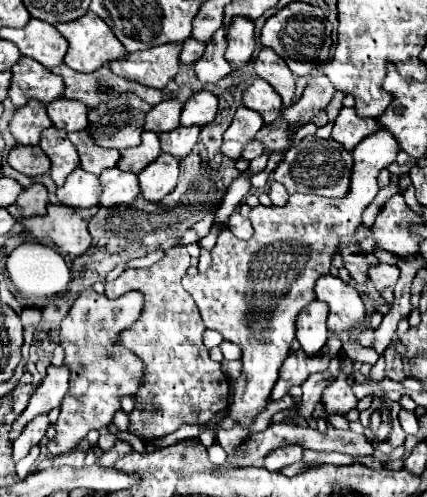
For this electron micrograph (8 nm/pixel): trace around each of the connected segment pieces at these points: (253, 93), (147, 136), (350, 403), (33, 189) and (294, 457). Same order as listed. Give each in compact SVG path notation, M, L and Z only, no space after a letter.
M257 78L243 92L243 106L257 110L265 124L271 124L281 114L281 108L283 108L277 92L273 92L273 88L269 88L269 84L265 84L265 80L261 78Z
M143 132L143 142L135 148L125 148L121 150L121 160L119 160L119 168L121 170L129 170L133 174L139 174L147 164L151 164L153 160L157 160L157 156L161 154L159 148L159 136L153 132Z
M340 360L340 372L337 378L323 390L321 402L325 404L325 412L335 412L335 414L347 414L349 410L357 408L357 398L347 384L347 375L341 370L343 360Z
M33 184L25 188L17 202L9 206L9 212L13 212L17 218L31 218L31 216L43 216L45 208L49 204L47 188L43 184Z
M297 444L283 446L283 448L277 448L277 450L269 452L269 456L265 458L263 466L269 472L279 472L283 466L289 466L293 462L299 462L301 456L303 456L303 448L301 446L297 446Z

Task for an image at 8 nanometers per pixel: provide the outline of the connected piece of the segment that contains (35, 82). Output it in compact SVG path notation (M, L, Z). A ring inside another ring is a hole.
M23 56L11 68L11 72L13 72L13 80L9 88L9 98L17 108L25 106L33 98L49 104L63 96L65 82L61 80L61 76L53 74L33 58Z

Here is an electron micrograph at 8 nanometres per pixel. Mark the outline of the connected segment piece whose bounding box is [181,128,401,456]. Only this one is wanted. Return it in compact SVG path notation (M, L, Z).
M385 128L377 130L373 136L367 136L365 140L361 140L361 144L357 144L357 148L353 150L355 166L351 174L349 196L341 200L325 200L313 194L297 194L297 196L291 196L287 204L281 208L259 204L251 210L251 224L255 228L255 234L251 240L245 240L245 242L237 240L229 232L229 228L225 228L215 248L211 250L211 266L207 268L207 272L197 276L185 276L181 280L183 288L193 296L205 326L209 330L217 330L219 334L223 334L225 340L239 344L243 350L243 358L241 358L243 372L237 380L231 382L231 388L229 388L229 414L231 418L237 420L237 426L231 430L217 430L217 442L227 452L227 456L233 456L235 448L247 440L253 420L265 410L273 384L277 382L277 372L291 350L291 342L295 340L293 324L297 314L301 312L301 308L305 308L305 304L313 302L313 284L317 282L317 278L329 274L331 258L337 252L339 238L353 234L357 230L357 226L361 224L363 210L373 202L373 198L379 192L379 186L375 184L377 174L385 166L395 162L399 152L401 152L401 146L393 138L393 134L387 132Z

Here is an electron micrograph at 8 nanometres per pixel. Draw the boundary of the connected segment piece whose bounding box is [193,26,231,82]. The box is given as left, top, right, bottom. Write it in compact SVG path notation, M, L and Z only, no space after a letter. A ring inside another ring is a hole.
M223 26L207 42L205 54L193 64L195 72L197 72L197 78L201 82L217 82L231 72L231 66L225 60L225 48L227 48L225 40L227 38L225 38L225 26Z

